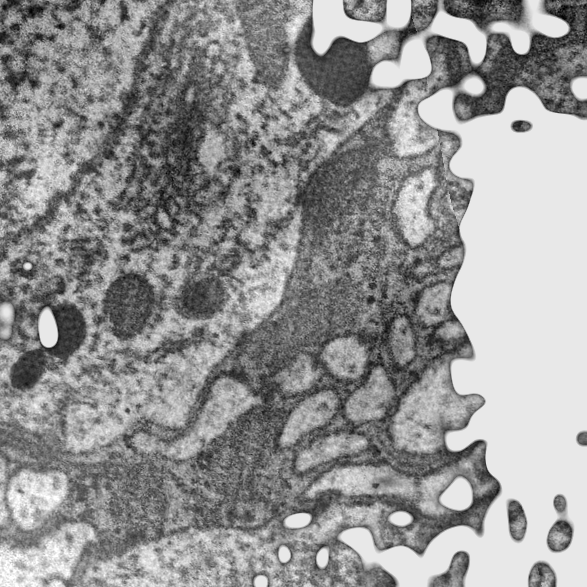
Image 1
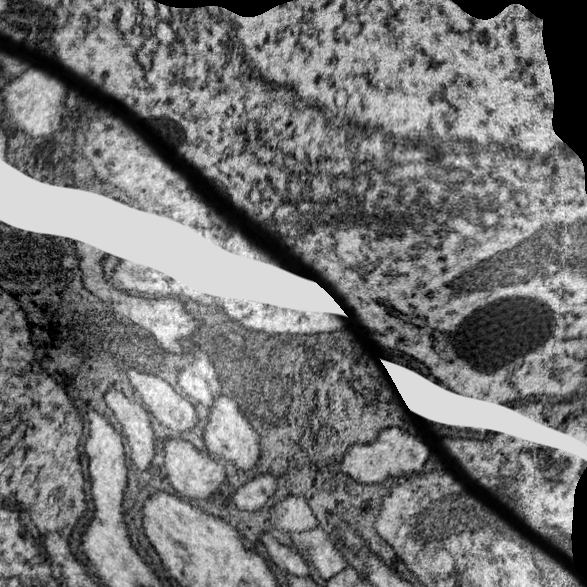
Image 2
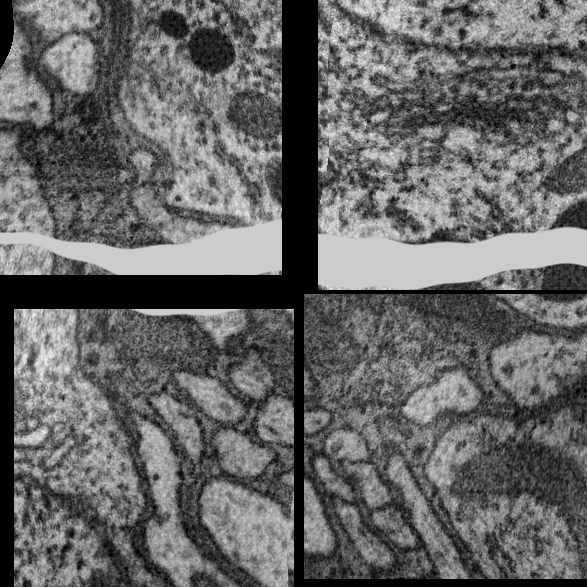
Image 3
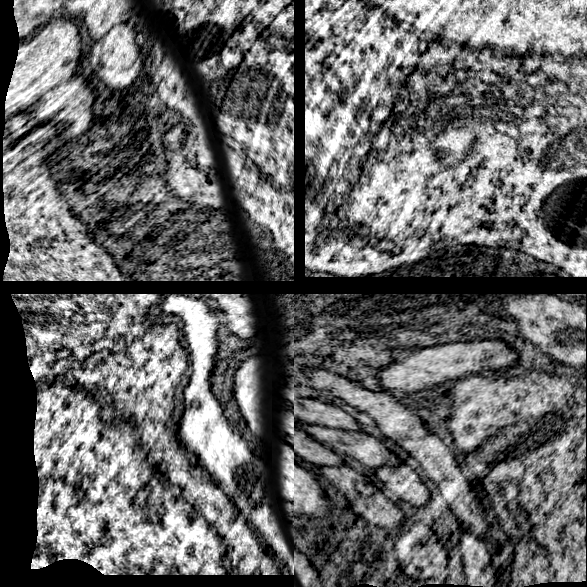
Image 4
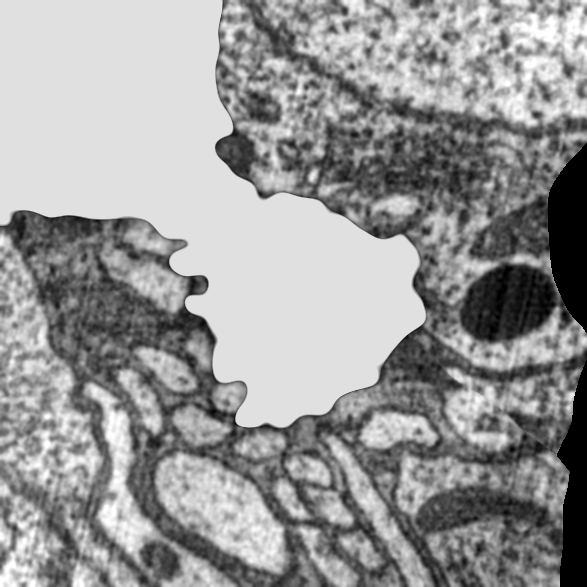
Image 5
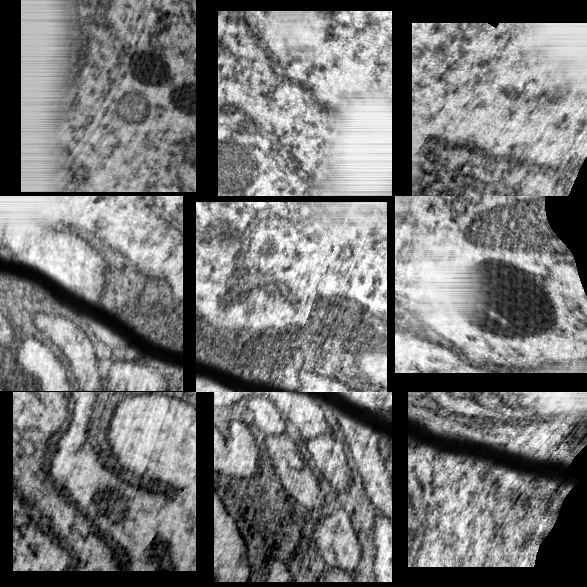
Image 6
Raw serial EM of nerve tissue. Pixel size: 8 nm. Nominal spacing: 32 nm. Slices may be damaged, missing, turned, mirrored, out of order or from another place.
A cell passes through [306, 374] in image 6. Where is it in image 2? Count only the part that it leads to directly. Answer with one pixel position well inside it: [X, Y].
[392, 452]

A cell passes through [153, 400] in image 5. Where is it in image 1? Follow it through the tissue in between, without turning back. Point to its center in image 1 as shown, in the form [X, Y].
[326, 448]

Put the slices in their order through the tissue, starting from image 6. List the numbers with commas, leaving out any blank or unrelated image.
6, 4, 5, 1, 3, 2

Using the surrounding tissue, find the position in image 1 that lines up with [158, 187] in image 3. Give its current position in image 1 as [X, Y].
[171, 429]

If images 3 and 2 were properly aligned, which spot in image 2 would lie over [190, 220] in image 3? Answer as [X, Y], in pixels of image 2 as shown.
[133, 296]

